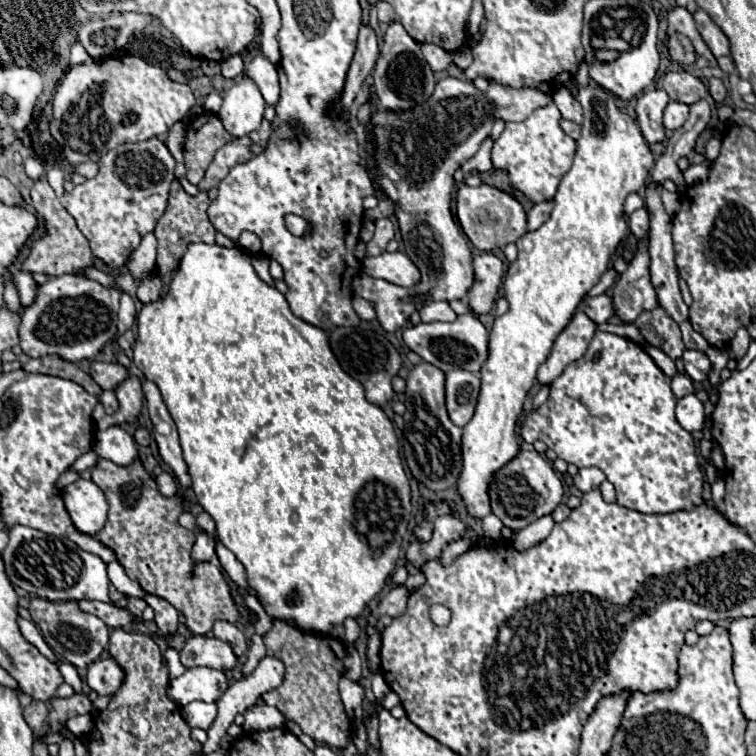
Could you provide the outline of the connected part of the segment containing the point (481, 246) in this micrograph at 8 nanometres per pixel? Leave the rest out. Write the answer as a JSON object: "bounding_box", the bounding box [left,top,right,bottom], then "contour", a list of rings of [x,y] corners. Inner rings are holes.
{"bounding_box":[457,184,527,252],"contour":[[[459,184],[459,188],[457,188],[457,220],[463,228],[463,232],[467,234],[467,238],[473,242],[473,246],[483,252],[503,248],[505,244],[515,242],[527,230],[523,206],[513,196],[509,196],[497,188],[491,188],[487,184],[481,184],[477,188]]]}

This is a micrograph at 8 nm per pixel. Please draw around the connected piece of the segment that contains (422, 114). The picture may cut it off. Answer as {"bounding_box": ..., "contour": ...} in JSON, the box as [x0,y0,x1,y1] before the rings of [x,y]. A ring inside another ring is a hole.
{"bounding_box":[355,78,549,332],"contour":[[[443,78],[437,82],[433,96],[405,112],[389,112],[379,108],[373,114],[375,162],[381,168],[381,188],[397,204],[397,220],[401,236],[413,264],[421,270],[421,282],[411,288],[389,284],[361,272],[355,278],[355,296],[371,300],[377,318],[387,332],[403,328],[413,312],[423,306],[445,300],[463,300],[475,282],[471,250],[465,234],[457,228],[451,214],[453,174],[467,162],[491,134],[495,120],[523,122],[531,112],[549,104],[549,94],[537,88],[511,88],[489,82],[487,92],[479,92],[471,80]]]}

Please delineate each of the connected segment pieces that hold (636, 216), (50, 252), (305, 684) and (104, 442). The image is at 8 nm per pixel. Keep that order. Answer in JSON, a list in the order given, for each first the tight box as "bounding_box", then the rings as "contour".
[{"bounding_box":[627,208,649,238],"contour":[[[647,208],[635,210],[631,216],[627,216],[627,222],[629,222],[631,232],[637,238],[641,238],[643,234],[647,234],[647,230],[649,230],[649,214],[647,214]]]},{"bounding_box":[21,176,93,276],"contour":[[[47,176],[35,182],[35,186],[31,188],[31,198],[33,198],[33,208],[37,216],[43,218],[45,234],[33,240],[29,248],[29,256],[21,262],[21,268],[25,272],[43,272],[49,276],[61,276],[61,274],[75,274],[77,270],[91,266],[93,254],[91,254],[89,242],[77,228],[73,216],[59,204],[53,188],[47,182]]]},{"bounding_box":[263,620,353,748],"contour":[[[283,620],[273,622],[273,630],[263,636],[263,642],[267,646],[267,654],[283,658],[287,666],[287,678],[283,680],[283,684],[263,694],[265,704],[279,708],[289,720],[295,720],[301,730],[317,744],[343,748],[353,732],[347,714],[343,718],[343,702],[337,690],[337,682],[343,674],[345,646],[331,636],[319,638],[315,634],[293,628]]]},{"bounding_box":[93,426,139,466],"contour":[[[109,426],[107,430],[99,430],[95,434],[93,450],[119,466],[131,466],[135,460],[139,460],[139,450],[133,440],[133,436],[123,430],[121,426]]]}]

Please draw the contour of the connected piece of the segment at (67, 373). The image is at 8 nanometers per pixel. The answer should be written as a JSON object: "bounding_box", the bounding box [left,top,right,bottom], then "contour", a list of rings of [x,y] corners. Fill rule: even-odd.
{"bounding_box":[26,356,101,396],"contour":[[[47,356],[47,358],[29,359],[26,363],[26,372],[35,372],[41,374],[51,374],[51,376],[59,376],[59,378],[67,378],[77,382],[79,386],[83,386],[89,394],[99,396],[101,388],[97,386],[97,382],[85,374],[77,364],[71,364],[67,360],[55,358],[55,356]]]}

